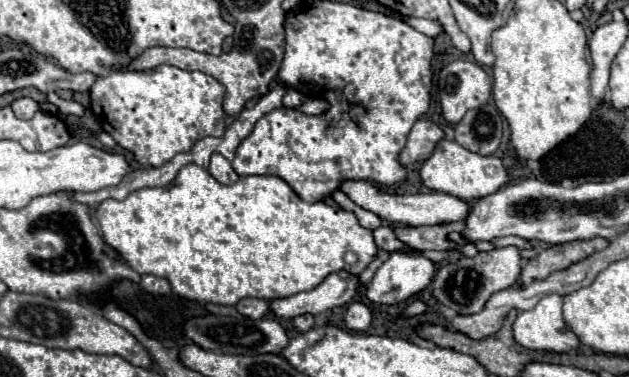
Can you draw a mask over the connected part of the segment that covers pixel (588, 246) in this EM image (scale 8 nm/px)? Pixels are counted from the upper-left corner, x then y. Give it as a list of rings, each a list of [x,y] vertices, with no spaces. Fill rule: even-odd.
[[[590,239],[590,241],[566,243],[566,245],[544,249],[534,259],[530,259],[530,261],[524,263],[520,279],[518,279],[518,285],[520,287],[528,287],[534,281],[542,281],[550,273],[568,269],[570,265],[574,265],[574,263],[590,257],[592,253],[600,251],[606,245],[608,245],[606,239]]]

